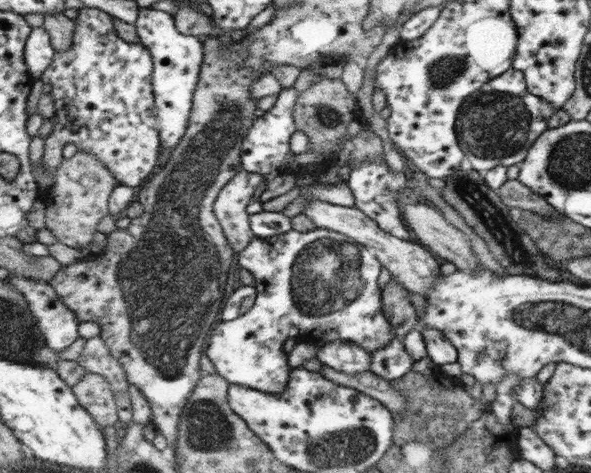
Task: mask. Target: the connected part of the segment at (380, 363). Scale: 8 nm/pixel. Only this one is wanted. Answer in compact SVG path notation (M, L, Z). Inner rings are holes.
M393 336L393 340L385 348L375 350L369 355L372 359L371 371L390 382L405 376L414 364L413 357L407 353L396 336Z

